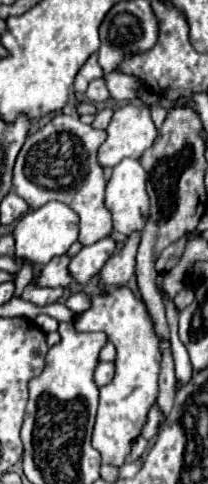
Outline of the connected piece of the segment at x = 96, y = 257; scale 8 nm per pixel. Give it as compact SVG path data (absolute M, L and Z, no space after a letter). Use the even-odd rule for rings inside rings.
M109 236L101 238L91 246L85 246L77 256L73 256L69 264L69 270L75 276L75 280L79 284L85 284L87 280L91 280L103 268L107 258L115 252L115 248L117 248L117 242Z

